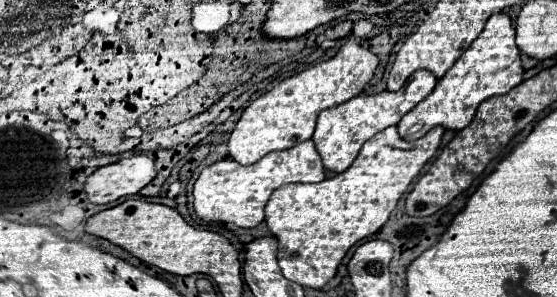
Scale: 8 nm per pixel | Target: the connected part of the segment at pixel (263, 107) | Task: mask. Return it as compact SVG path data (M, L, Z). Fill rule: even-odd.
M351 37L337 51L335 57L281 81L271 91L255 99L243 111L241 119L237 121L229 137L229 155L241 165L251 165L271 151L289 149L301 141L311 139L319 113L323 109L335 107L357 97L363 91L363 87L373 79L377 65L377 55L371 53L367 45Z

